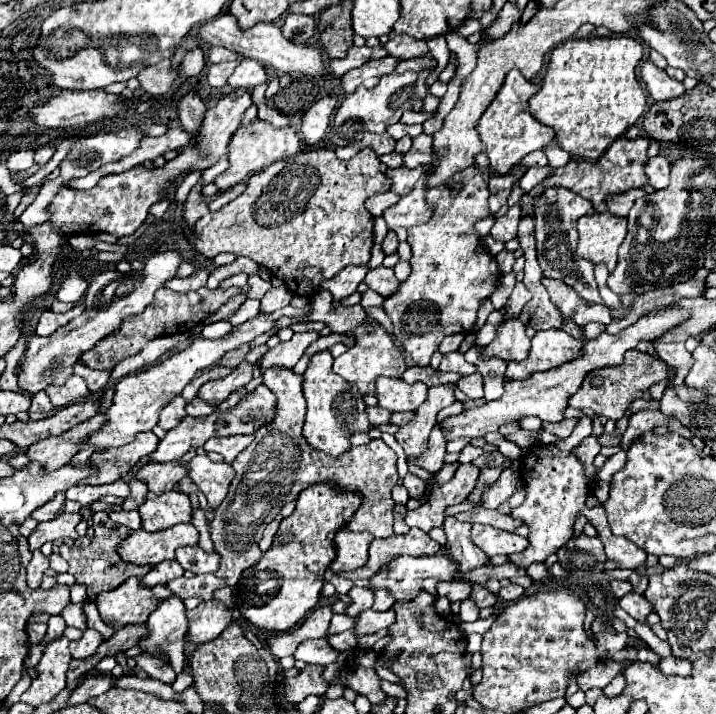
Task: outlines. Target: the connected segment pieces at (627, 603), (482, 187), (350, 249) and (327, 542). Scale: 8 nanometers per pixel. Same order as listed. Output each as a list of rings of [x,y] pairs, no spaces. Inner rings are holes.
[[[630,591],[628,595],[624,595],[620,599],[620,605],[622,605],[622,609],[626,609],[640,623],[644,623],[646,617],[648,617],[648,613],[652,611],[652,605],[644,599],[644,595],[634,593],[634,591]]]
[[[472,167],[472,169],[462,171],[462,181],[464,181],[464,187],[456,199],[450,197],[448,187],[434,187],[426,193],[426,203],[432,205],[434,215],[428,223],[408,229],[408,243],[412,247],[410,277],[404,283],[400,283],[398,293],[394,293],[394,297],[386,299],[382,305],[394,323],[394,337],[402,343],[404,353],[420,367],[430,365],[432,353],[438,349],[440,341],[446,335],[472,331],[472,327],[476,325],[476,311],[478,311],[480,303],[494,293],[494,287],[500,277],[496,259],[488,253],[484,243],[474,233],[474,223],[488,215],[486,179],[478,171],[478,167]]]
[[[312,149],[312,151],[300,151],[296,153],[294,157],[288,157],[286,161],[278,161],[258,173],[254,173],[250,179],[248,179],[248,185],[246,185],[246,191],[242,195],[238,195],[234,201],[230,201],[226,207],[222,207],[220,211],[216,213],[208,213],[206,217],[198,219],[194,223],[194,227],[184,227],[184,237],[188,239],[188,243],[204,257],[208,259],[214,259],[218,253],[226,251],[226,253],[234,253],[234,255],[244,255],[244,257],[250,257],[254,259],[260,267],[268,269],[274,277],[280,277],[284,283],[292,283],[296,285],[296,289],[290,289],[294,291],[294,295],[298,297],[314,297],[318,291],[320,291],[320,285],[322,281],[334,277],[340,269],[344,269],[346,265],[366,265],[372,257],[372,243],[374,243],[374,235],[372,235],[372,227],[374,227],[374,217],[366,211],[364,203],[368,197],[380,193],[380,191],[388,191],[390,189],[390,179],[386,177],[386,167],[382,165],[380,157],[372,151],[372,149],[362,149],[360,153],[356,153],[350,161],[342,161],[334,155],[334,151],[330,149]],[[260,219],[280,219],[278,225],[266,225],[266,221],[260,221]]]
[[[332,483],[312,485],[304,489],[296,499],[296,509],[290,517],[280,521],[280,529],[274,535],[272,547],[264,551],[262,559],[246,569],[236,585],[234,603],[242,617],[266,631],[292,629],[320,599],[322,579],[328,565],[334,561],[334,535],[350,521],[352,513],[360,505],[360,497],[354,493],[340,493]]]

